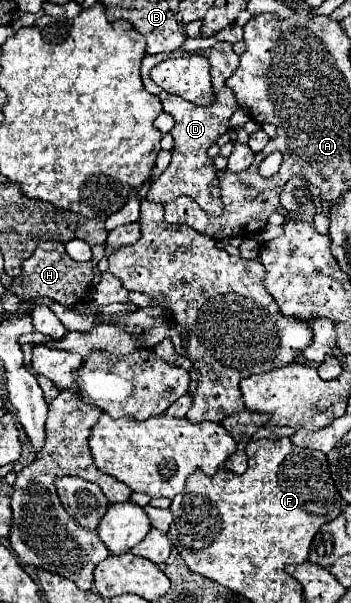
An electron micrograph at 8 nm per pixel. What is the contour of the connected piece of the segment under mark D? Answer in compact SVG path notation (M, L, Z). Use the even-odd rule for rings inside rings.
M217 42L215 46L203 50L201 54L207 57L209 64L211 64L211 84L213 84L213 92L215 92L215 102L209 104L209 106L199 106L199 104L193 104L193 102L185 102L183 98L177 98L177 96L173 96L169 92L161 90L155 82L151 82L149 72L151 72L151 68L155 64L159 64L161 60L186 56L186 53L176 50L168 53L147 54L143 58L143 62L141 62L141 80L143 80L143 86L147 88L147 92L157 94L161 98L163 110L169 112L169 114L173 114L173 118L175 118L175 126L171 130L171 136L175 140L175 146L171 150L171 154L173 154L171 164L167 166L167 170L159 178L153 180L153 184L151 184L149 192L147 192L147 200L169 202L169 200L173 200L177 196L187 194L187 196L195 198L195 202L201 206L203 212L207 212L209 216L217 218L217 216L223 214L223 202L221 202L217 168L215 168L213 160L207 156L207 148L211 144L215 144L215 140L229 130L229 118L239 108L233 90L227 88L227 84L225 84L225 80L233 74L233 68L237 68L239 56L233 52L233 48L231 48L229 42Z

